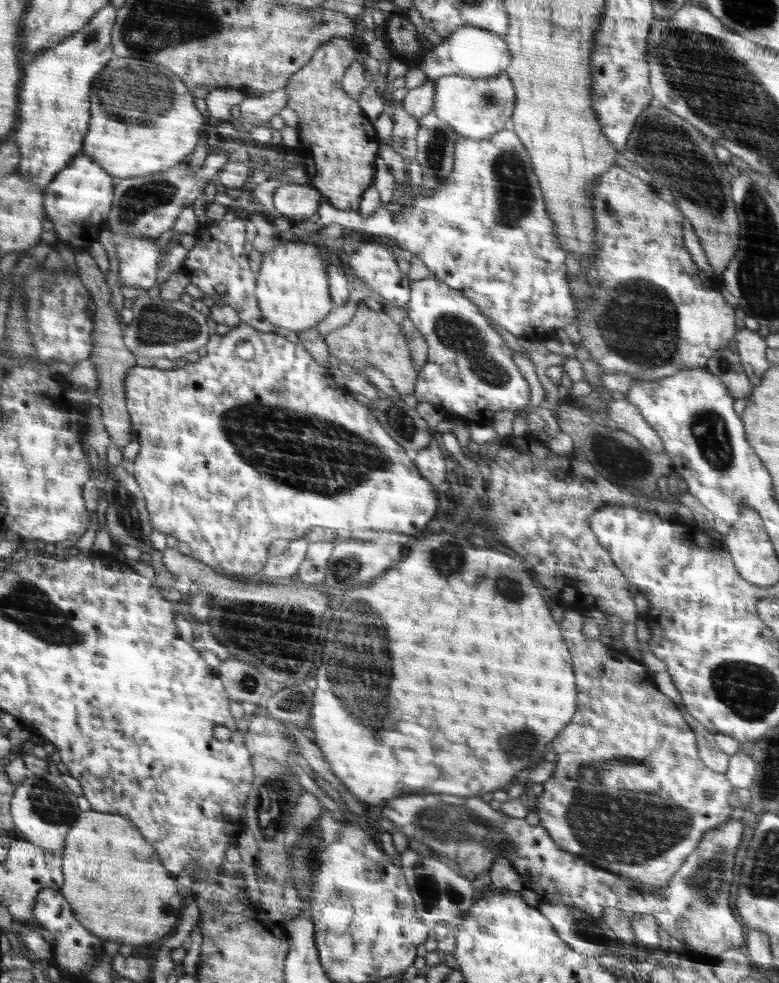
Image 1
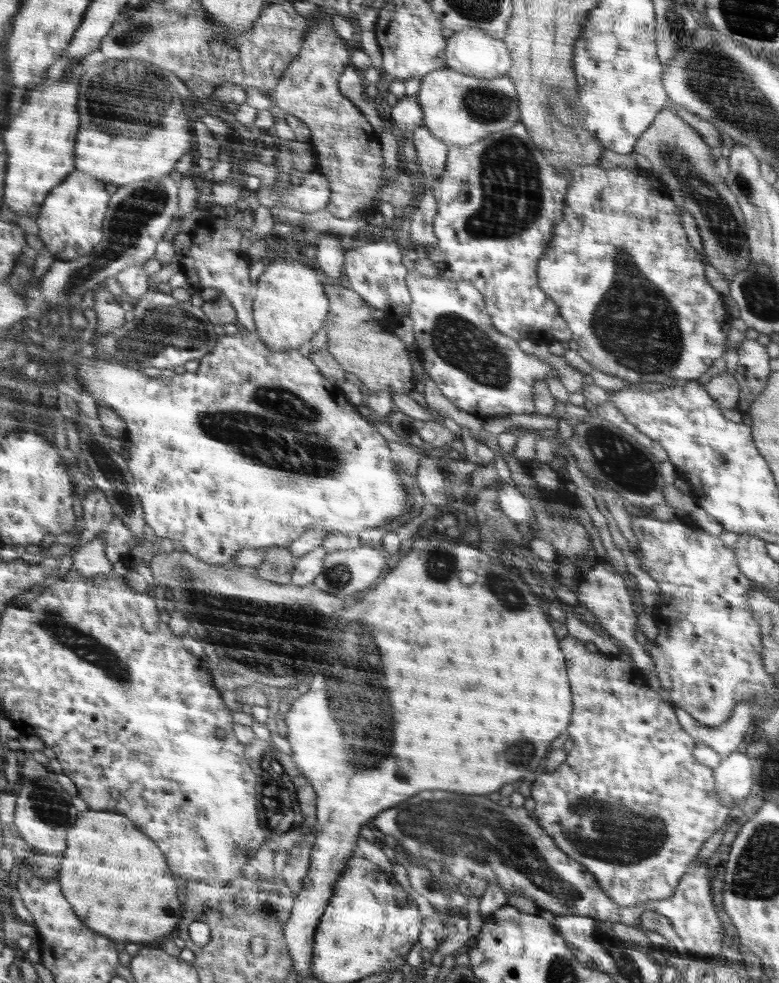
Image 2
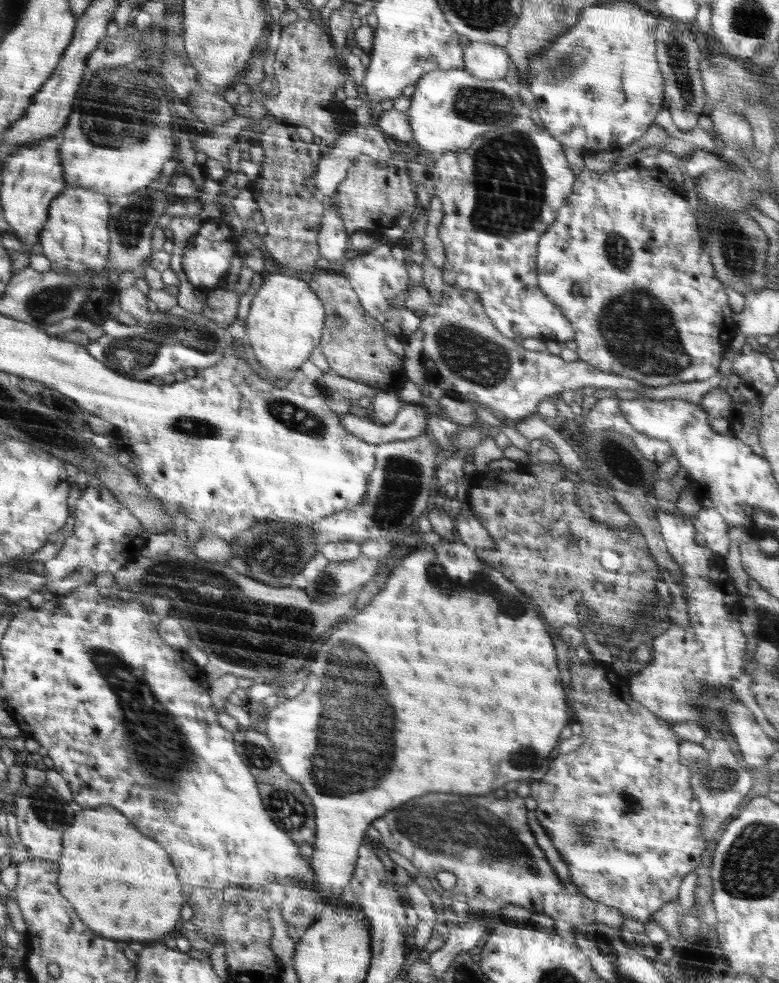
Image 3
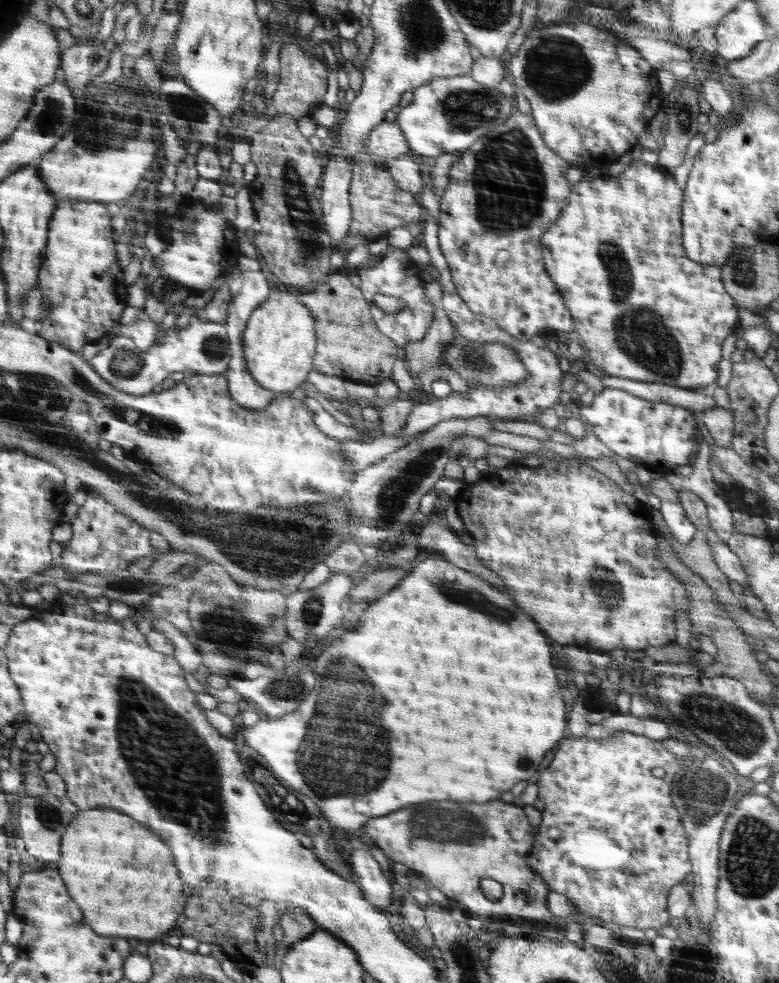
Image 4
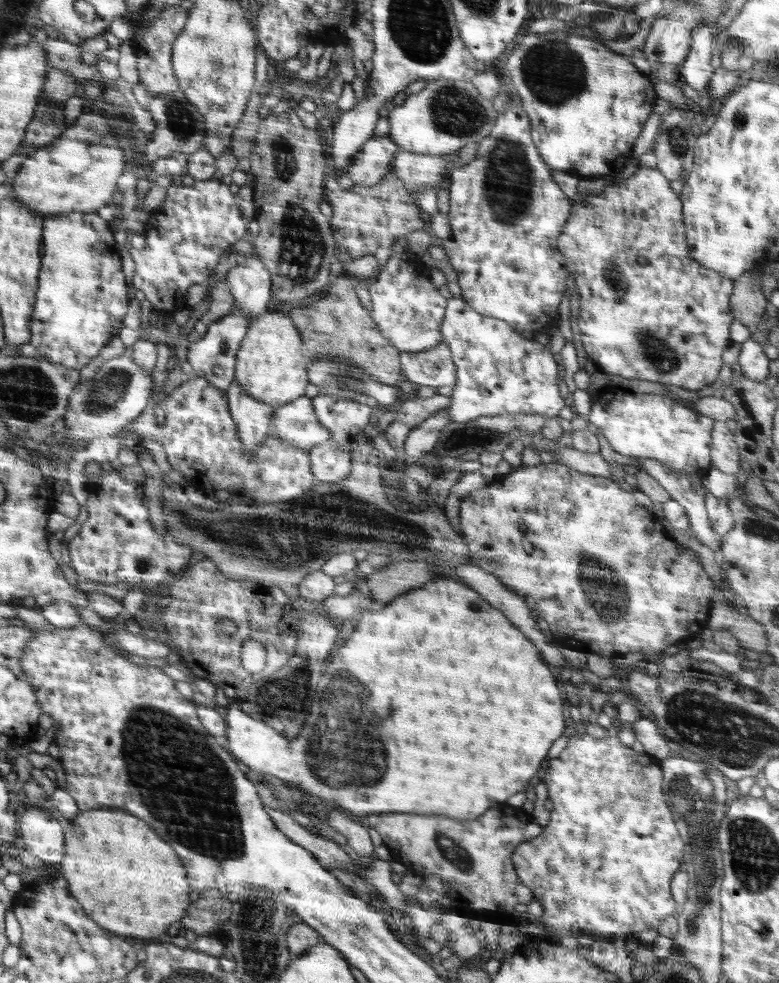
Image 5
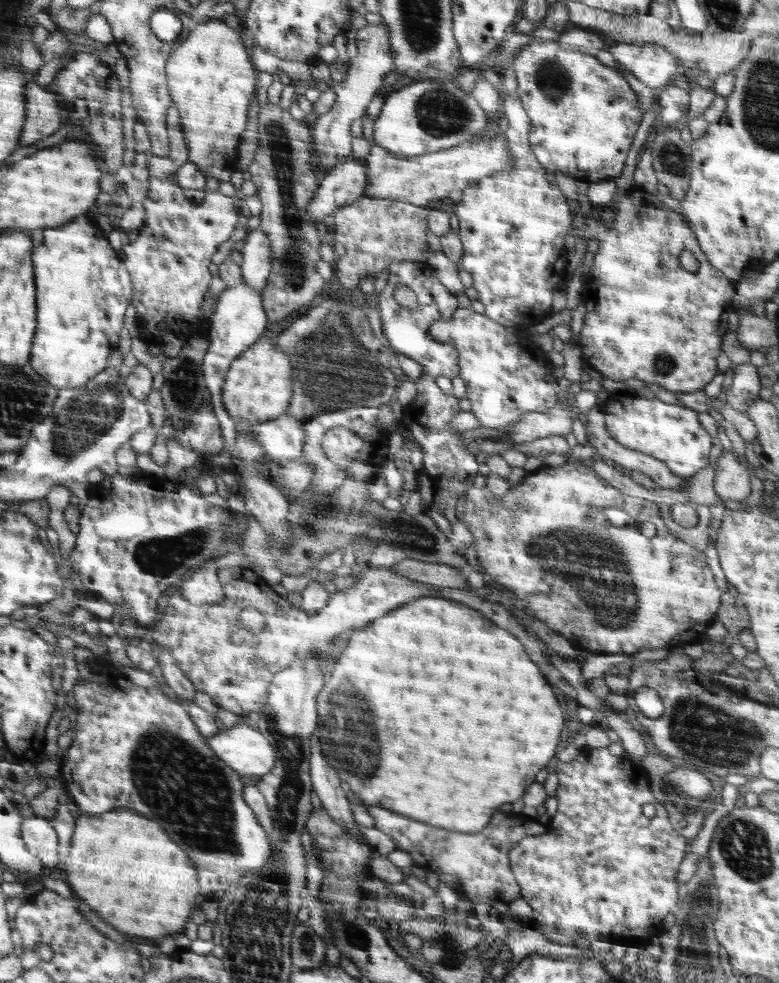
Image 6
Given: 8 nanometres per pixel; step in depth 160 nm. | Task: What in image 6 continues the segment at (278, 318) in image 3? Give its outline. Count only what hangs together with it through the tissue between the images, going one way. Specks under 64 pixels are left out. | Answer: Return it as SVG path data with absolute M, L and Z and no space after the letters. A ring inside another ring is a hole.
M262 334L248 350L232 362L222 387L222 402L232 422L248 420L256 425L285 414L293 398L293 360L277 346L275 339Z

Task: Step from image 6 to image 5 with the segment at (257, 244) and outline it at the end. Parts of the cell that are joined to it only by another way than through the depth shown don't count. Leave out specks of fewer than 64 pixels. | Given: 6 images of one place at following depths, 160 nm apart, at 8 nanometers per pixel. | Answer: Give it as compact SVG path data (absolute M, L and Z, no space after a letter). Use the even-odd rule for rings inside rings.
M256 253L251 258L246 258L242 264L232 267L227 273L226 280L230 294L234 298L236 310L244 312L246 318L250 316L254 319L268 312L272 303L271 274Z

